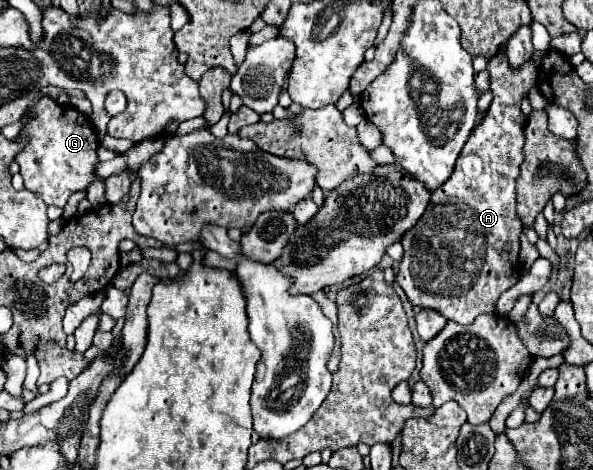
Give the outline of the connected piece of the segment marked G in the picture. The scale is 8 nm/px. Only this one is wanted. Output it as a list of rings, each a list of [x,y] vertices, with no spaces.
[[[42,96],[28,112],[18,134],[18,140],[24,142],[24,150],[16,156],[24,186],[38,194],[48,206],[64,208],[74,192],[86,190],[90,182],[98,180],[94,174],[98,166],[98,134],[88,118],[60,106],[50,96]]]

